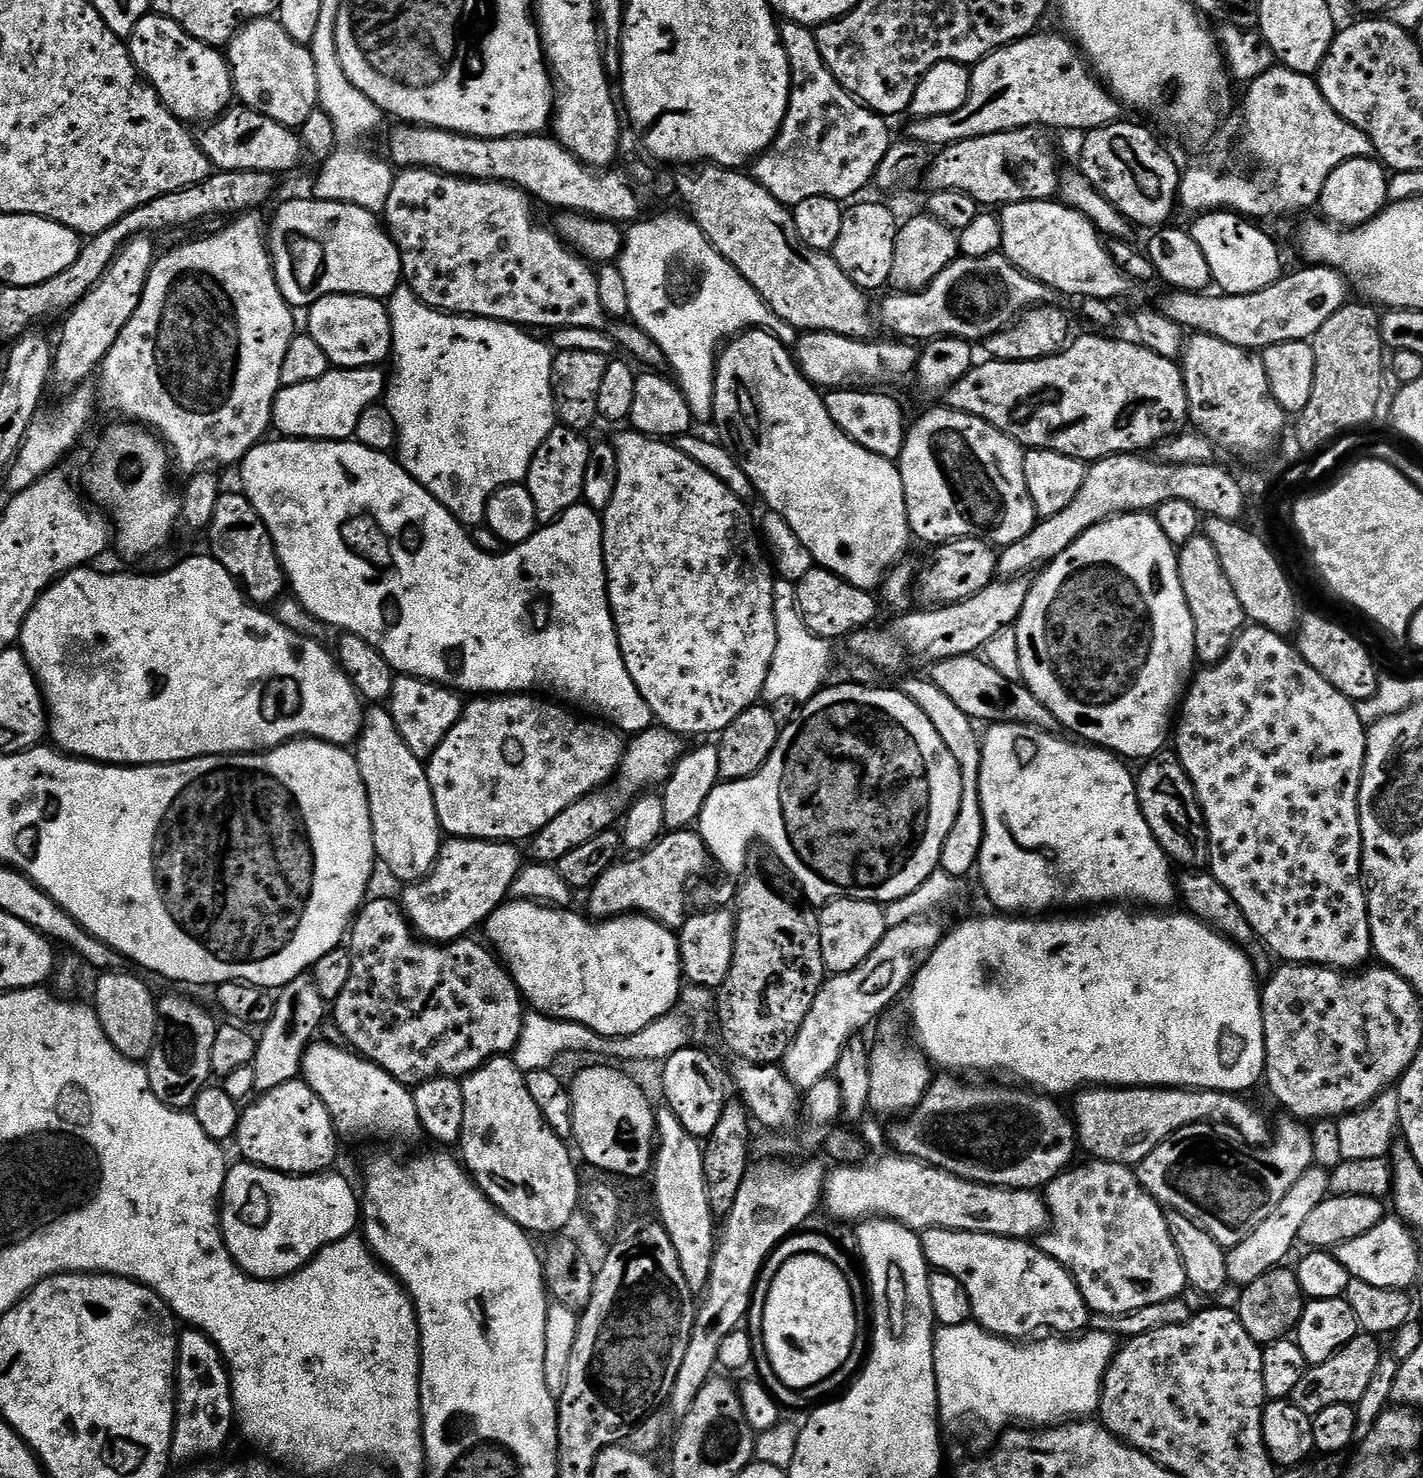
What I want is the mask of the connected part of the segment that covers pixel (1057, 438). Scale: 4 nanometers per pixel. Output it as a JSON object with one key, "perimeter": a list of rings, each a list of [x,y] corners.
{"perimeter":[[[1092,334],[1096,336],[1080,336],[1071,341],[1063,352],[1056,356],[1047,356],[1034,362],[1002,362],[1001,360],[985,359],[985,364],[977,363],[965,374],[953,388],[947,389],[947,407],[955,412],[965,412],[971,416],[982,418],[990,426],[994,426],[1002,434],[1006,434],[1015,440],[1021,448],[1031,450],[1054,450],[1058,454],[1066,454],[1075,460],[1095,462],[1107,456],[1121,454],[1140,454],[1143,448],[1155,449],[1161,442],[1177,435],[1189,423],[1188,399],[1186,398],[1186,386],[1184,385],[1184,369],[1179,363],[1170,358],[1162,358],[1162,354],[1154,354],[1154,350],[1146,350],[1139,342],[1128,340],[1110,340],[1106,334]]]}

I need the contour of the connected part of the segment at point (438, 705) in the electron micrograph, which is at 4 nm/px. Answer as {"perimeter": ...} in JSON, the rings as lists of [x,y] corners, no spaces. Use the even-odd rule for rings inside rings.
{"perimeter":[[[400,674],[396,676],[392,696],[386,702],[386,707],[394,718],[394,726],[398,726],[398,734],[402,734],[402,742],[410,746],[419,760],[427,761],[434,750],[438,750],[446,734],[450,734],[452,727],[459,722],[466,704],[453,689],[445,688],[443,684],[431,684],[429,680]]]}

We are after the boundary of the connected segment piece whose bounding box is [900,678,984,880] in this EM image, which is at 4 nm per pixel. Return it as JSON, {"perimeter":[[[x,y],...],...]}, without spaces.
{"perimeter":[[[910,678],[900,685],[900,691],[908,697],[934,725],[934,730],[942,737],[947,750],[953,755],[962,774],[962,798],[959,802],[958,817],[951,826],[950,834],[943,843],[940,868],[955,880],[962,879],[979,861],[981,844],[984,841],[984,816],[980,804],[981,739],[975,732],[975,725],[969,717],[942,690],[938,690],[931,679]]]}

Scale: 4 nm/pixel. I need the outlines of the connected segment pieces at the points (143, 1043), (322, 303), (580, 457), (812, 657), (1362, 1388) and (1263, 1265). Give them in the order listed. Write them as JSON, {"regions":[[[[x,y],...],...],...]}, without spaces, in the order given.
{"regions":[[[[128,970],[118,972],[105,972],[99,977],[101,980],[96,984],[96,1001],[94,1007],[96,1016],[100,1020],[102,1030],[110,1038],[110,1042],[115,1046],[127,1060],[137,1062],[147,1061],[148,1055],[152,1052],[152,1047],[156,1041],[156,1002],[157,997],[152,996],[152,992],[136,976],[131,976]]],[[[323,296],[307,309],[307,335],[322,346],[329,365],[370,368],[383,365],[392,352],[392,317],[383,299],[375,296]]],[[[557,426],[552,429],[549,436],[543,437],[535,445],[532,458],[526,464],[526,472],[528,468],[526,487],[529,490],[530,497],[534,500],[537,518],[540,522],[558,520],[566,510],[570,510],[576,504],[581,503],[584,495],[584,483],[586,482],[586,462],[590,451],[589,441],[586,442],[584,439],[585,437],[581,433],[574,431],[572,428]]],[[[777,583],[774,590],[774,622],[776,645],[774,662],[766,674],[763,699],[769,705],[784,704],[789,700],[795,706],[803,706],[825,687],[828,667],[832,664],[832,647],[829,641],[814,635],[807,629],[799,612],[796,589],[791,583]]],[[[1361,1334],[1354,1337],[1346,1346],[1342,1346],[1326,1362],[1313,1364],[1306,1374],[1302,1374],[1302,1382],[1294,1386],[1291,1401],[1298,1410],[1302,1410],[1310,1417],[1316,1416],[1326,1406],[1335,1404],[1357,1405],[1366,1392],[1366,1386],[1378,1367],[1382,1355],[1381,1341],[1371,1334]]],[[[1313,1166],[1305,1170],[1302,1178],[1294,1182],[1286,1198],[1282,1198],[1282,1202],[1278,1202],[1278,1206],[1272,1209],[1270,1218],[1266,1218],[1266,1222],[1254,1229],[1237,1248],[1227,1249],[1228,1278],[1233,1285],[1243,1286],[1254,1282],[1254,1278],[1262,1278],[1262,1274],[1266,1274],[1272,1268],[1281,1267],[1287,1261],[1284,1259],[1287,1258],[1288,1251],[1294,1246],[1297,1247],[1306,1217],[1314,1211],[1314,1206],[1321,1204],[1329,1195],[1329,1175],[1327,1167],[1324,1169]]]]}

